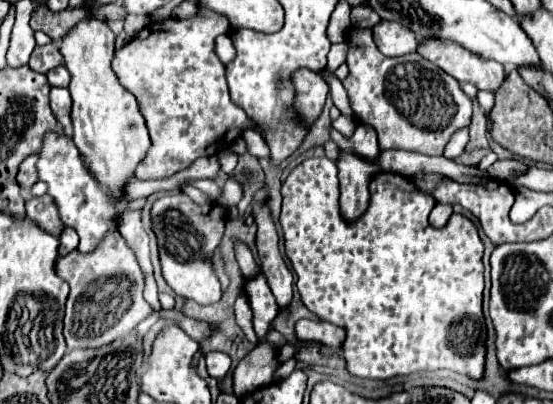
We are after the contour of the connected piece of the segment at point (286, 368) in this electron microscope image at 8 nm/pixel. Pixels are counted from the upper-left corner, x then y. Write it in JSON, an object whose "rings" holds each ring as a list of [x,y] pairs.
{"rings":[[[291,358],[285,361],[285,363],[282,363],[274,373],[274,381],[279,382],[288,377],[296,368],[296,363],[295,358]]]}

